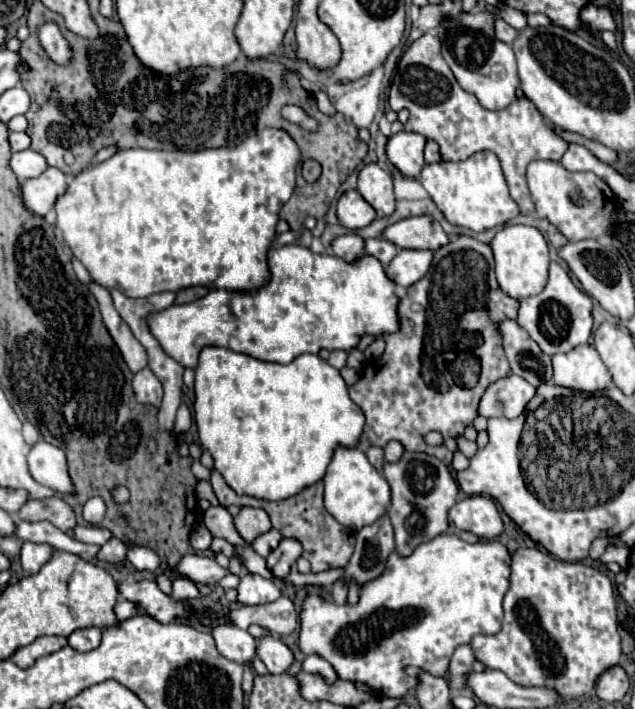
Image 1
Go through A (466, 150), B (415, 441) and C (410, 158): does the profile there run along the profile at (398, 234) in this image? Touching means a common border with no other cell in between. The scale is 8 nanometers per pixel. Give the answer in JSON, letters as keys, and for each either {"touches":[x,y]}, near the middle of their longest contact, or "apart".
{"A":"apart","B":{"touches":[443,245]},"C":"apart"}

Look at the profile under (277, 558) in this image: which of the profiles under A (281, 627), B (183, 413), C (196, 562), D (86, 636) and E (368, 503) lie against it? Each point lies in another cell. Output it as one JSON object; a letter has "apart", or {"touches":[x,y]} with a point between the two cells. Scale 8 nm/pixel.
{"A":"apart","B":"apart","C":"apart","D":"apart","E":"apart"}

